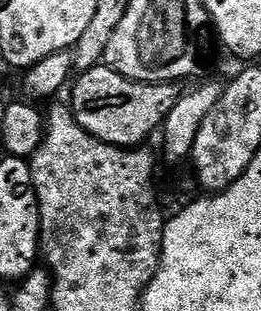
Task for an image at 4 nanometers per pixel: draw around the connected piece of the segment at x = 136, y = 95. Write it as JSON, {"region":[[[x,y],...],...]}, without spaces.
{"region":[[[105,64],[81,71],[77,78],[73,83],[74,95],[68,99],[74,119],[80,124],[80,128],[84,128],[100,141],[123,148],[141,147],[145,138],[150,138],[153,134],[155,137],[161,131],[168,112],[172,112],[180,97],[177,85],[165,82],[134,82],[120,76]]]}

